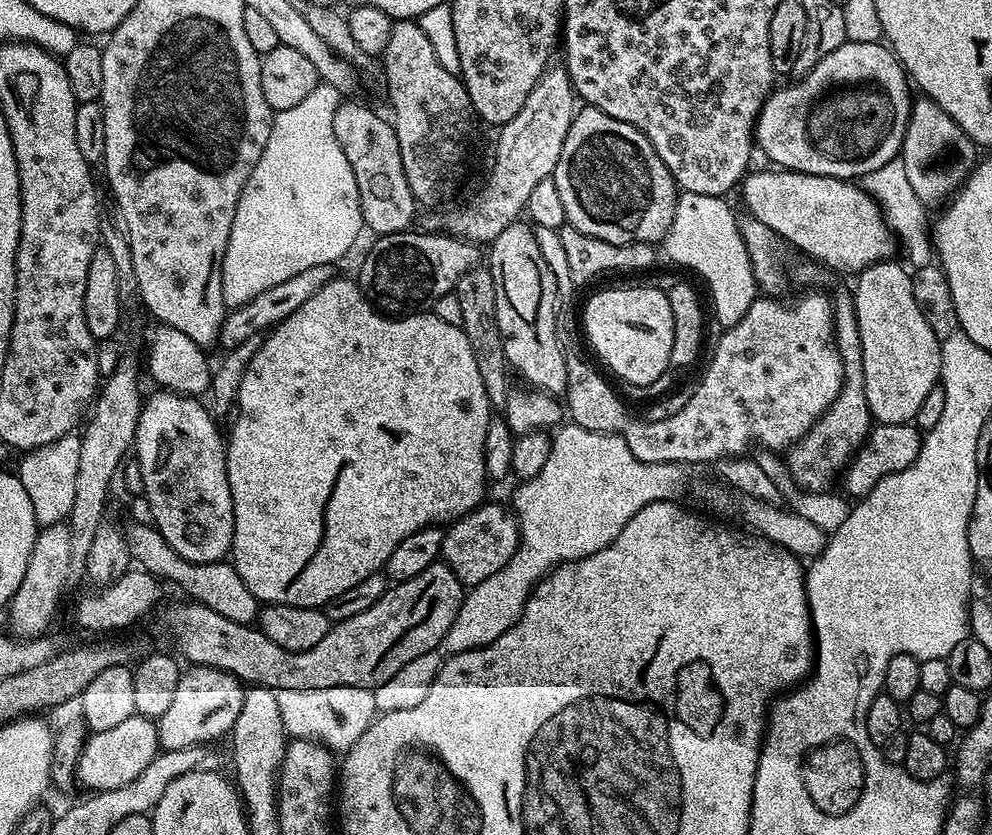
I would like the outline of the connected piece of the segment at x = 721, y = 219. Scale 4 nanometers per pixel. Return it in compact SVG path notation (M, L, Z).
M681 191L676 198L674 222L670 222L670 230L662 241L662 252L664 248L670 259L677 260L682 267L697 272L704 279L712 295L717 322L724 328L733 328L757 300L758 289L746 242L728 202L723 196Z

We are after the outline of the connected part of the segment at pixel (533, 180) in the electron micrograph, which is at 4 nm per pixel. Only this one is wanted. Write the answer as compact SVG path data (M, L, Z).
M549 66L542 78L538 78L534 90L530 90L530 98L526 98L522 110L518 110L510 122L499 125L496 157L492 160L492 173L488 176L484 193L469 208L460 208L457 212L429 211L432 213L424 220L425 229L471 240L477 246L488 246L502 230L525 215L534 186L549 179L558 166L562 142L566 142L570 122L578 111L578 97L572 89L568 69L559 67Z

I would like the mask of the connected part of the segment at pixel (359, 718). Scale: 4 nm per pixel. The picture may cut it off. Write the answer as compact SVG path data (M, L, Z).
M323 687L317 690L275 691L284 731L293 739L315 740L334 752L347 752L377 715L376 695L368 688Z

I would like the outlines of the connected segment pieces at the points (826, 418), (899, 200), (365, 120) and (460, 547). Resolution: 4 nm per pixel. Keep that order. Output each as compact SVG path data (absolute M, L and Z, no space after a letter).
M851 295L835 297L834 327L836 330L836 349L844 363L844 385L834 398L834 402L814 422L812 429L807 432L797 444L792 445L786 452L786 467L789 475L801 489L808 492L822 492L831 489L832 479L839 477L848 467L849 460L864 444L874 421L864 389L864 371L862 370L862 342L858 338L858 318L856 305L852 303Z
M898 158L886 162L878 170L866 174L862 178L862 187L877 204L884 214L884 223L892 230L893 237L898 245L899 255L909 269L915 270L933 263L934 249L932 247L932 233L930 231L930 216L926 213L926 206L914 194L910 186L910 178L906 178L906 166Z
M347 100L336 105L334 138L338 138L338 146L342 146L342 154L346 154L350 170L354 170L354 182L358 182L364 228L380 236L409 231L413 227L412 219L416 216L418 202L402 170L402 150L398 150L396 129L374 109Z
M485 502L473 512L467 512L462 519L453 520L447 525L440 555L443 563L454 570L461 584L471 586L478 582L486 582L490 574L498 574L516 549L520 546L520 526L511 507Z

